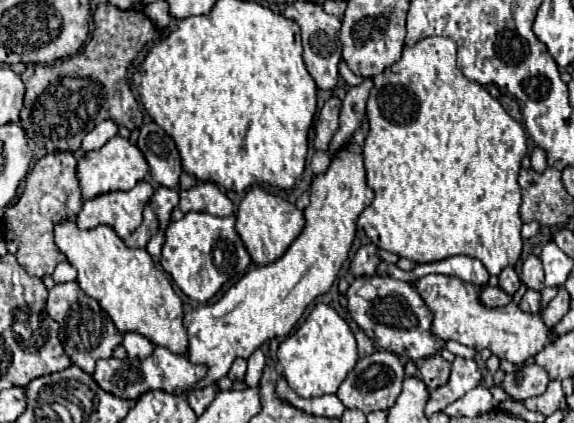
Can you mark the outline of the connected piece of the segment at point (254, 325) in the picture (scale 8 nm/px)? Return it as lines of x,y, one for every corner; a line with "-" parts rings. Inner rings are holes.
367,121
355,133
351,145
335,155
329,169
317,175
311,185
311,203
303,211
305,227
291,247
271,265
249,269
225,295
207,305
199,305
185,313
185,329
189,335
189,357
209,369
207,377
193,389
203,389
227,375
237,357
247,359
261,343
273,337
287,336
301,319
309,303
331,289
341,265
347,261
357,231
357,217
373,201
373,191
365,181
361,147
367,135

